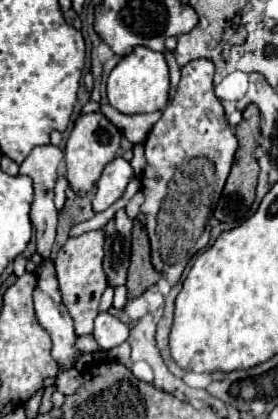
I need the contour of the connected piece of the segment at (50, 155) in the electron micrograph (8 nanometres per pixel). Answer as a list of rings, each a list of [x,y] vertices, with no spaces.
[[[44,145],[32,149],[32,153],[26,157],[26,161],[20,165],[20,175],[28,175],[34,181],[34,201],[30,209],[30,221],[36,227],[36,251],[46,259],[50,253],[50,247],[56,237],[56,219],[58,211],[54,207],[54,185],[58,179],[58,167],[64,159],[64,153],[56,145]]]

